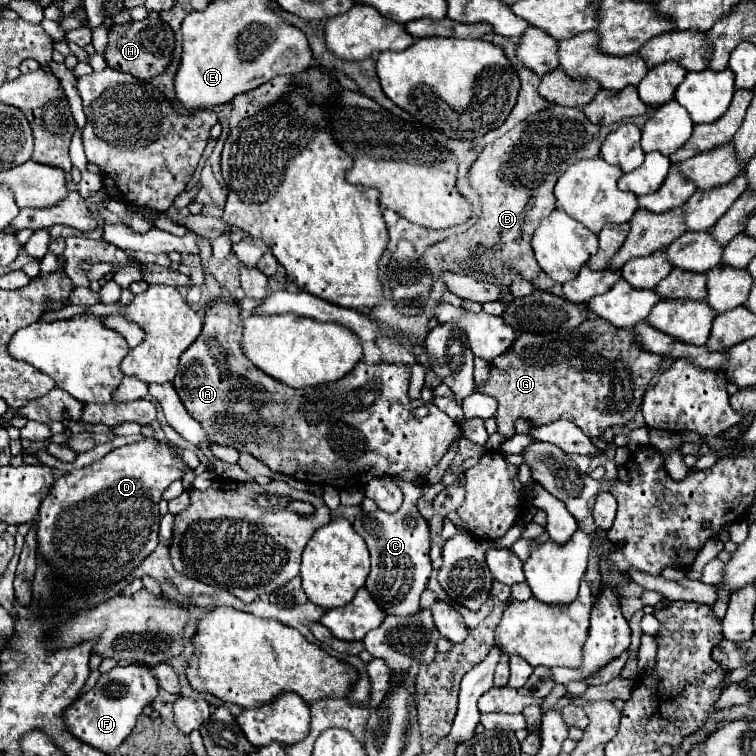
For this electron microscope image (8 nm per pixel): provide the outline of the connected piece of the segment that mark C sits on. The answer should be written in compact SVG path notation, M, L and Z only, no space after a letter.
M405 484L405 502L395 514L387 514L383 510L361 512L353 522L355 532L363 536L371 552L371 574L367 576L365 586L373 594L377 604L393 616L411 616L419 610L419 596L425 590L433 570L429 560L429 524L421 518L415 506L419 496L421 488Z

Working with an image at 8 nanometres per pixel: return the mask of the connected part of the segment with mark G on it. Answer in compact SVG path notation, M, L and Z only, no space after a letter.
M593 316L585 320L581 326L553 336L529 334L529 332L521 334L517 342L511 346L509 354L503 354L503 358L495 358L491 362L489 382L479 386L477 390L499 400L495 418L499 424L499 434L507 438L515 434L513 420L517 418L531 420L533 426L551 424L563 418L577 424L591 438L591 436L601 436L601 432L609 426L617 424L625 426L629 420L633 420L649 382L653 380L655 372L659 372L661 368L661 362L663 358L659 354L649 354L647 350L641 350L641 346L637 348L637 338L633 334L633 328L617 328L599 316Z

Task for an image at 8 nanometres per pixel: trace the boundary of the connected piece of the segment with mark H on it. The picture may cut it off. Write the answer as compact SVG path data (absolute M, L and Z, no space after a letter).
M151 12L149 18L143 22L127 22L121 26L113 26L109 30L109 46L105 50L105 60L113 70L129 72L139 80L151 80L167 70L173 58L173 50L175 50L175 34L171 26L159 18L159 12Z

